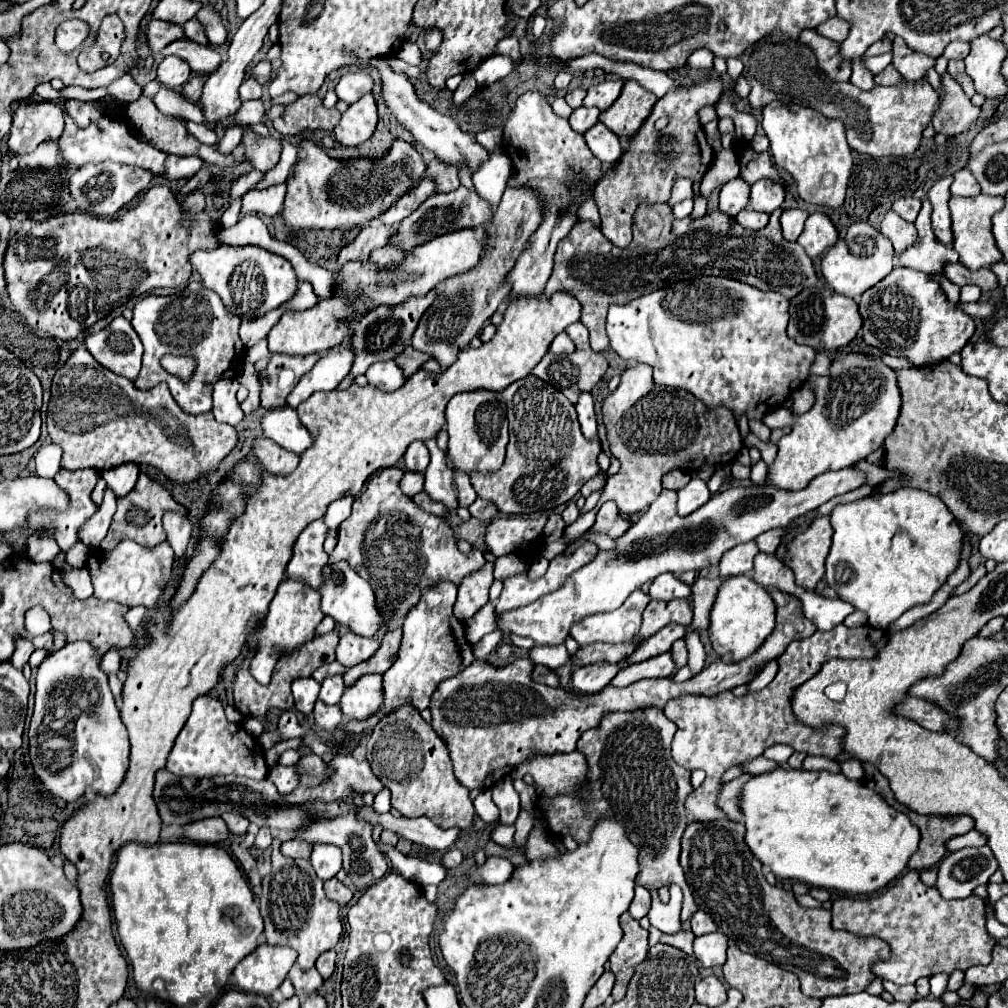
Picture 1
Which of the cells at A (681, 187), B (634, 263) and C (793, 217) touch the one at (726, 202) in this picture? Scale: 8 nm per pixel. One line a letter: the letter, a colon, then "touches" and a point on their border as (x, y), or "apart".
A: apart
B: touches (726, 214)
C: apart

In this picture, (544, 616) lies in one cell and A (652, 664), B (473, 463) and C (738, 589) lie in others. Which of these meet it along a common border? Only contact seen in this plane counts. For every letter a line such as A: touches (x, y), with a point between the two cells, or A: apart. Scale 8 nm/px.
A: apart
B: apart
C: apart

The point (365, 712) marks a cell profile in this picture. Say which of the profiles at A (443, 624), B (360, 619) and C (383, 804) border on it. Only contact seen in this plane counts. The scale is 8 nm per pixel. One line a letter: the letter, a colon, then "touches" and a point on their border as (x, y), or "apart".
A: touches (378, 711)
B: apart
C: apart

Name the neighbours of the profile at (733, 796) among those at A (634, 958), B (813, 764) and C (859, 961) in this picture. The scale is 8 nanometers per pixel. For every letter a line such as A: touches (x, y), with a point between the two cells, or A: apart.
A: apart
B: apart
C: touches (734, 820)

